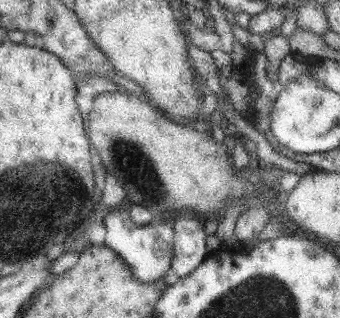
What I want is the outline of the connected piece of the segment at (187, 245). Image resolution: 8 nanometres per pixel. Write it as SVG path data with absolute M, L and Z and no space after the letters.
M179 218L172 225L172 257L168 278L179 279L193 272L208 256L204 225L197 220Z

